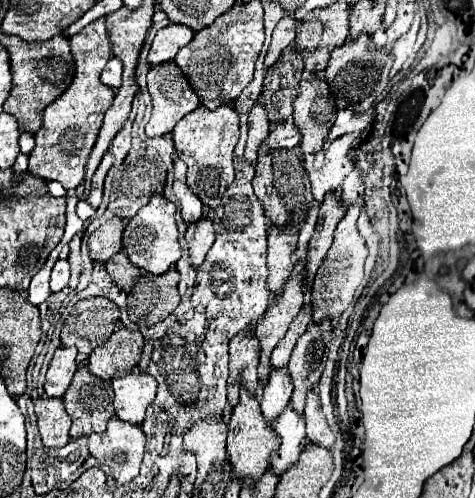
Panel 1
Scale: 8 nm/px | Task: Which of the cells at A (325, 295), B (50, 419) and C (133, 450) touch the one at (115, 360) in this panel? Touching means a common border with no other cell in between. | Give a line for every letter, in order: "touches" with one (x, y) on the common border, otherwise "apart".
A: apart
B: apart
C: apart

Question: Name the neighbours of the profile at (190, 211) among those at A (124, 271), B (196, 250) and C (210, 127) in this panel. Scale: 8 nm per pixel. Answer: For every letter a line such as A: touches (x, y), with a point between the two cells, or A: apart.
A: apart
B: touches (194, 222)
C: touches (185, 181)

